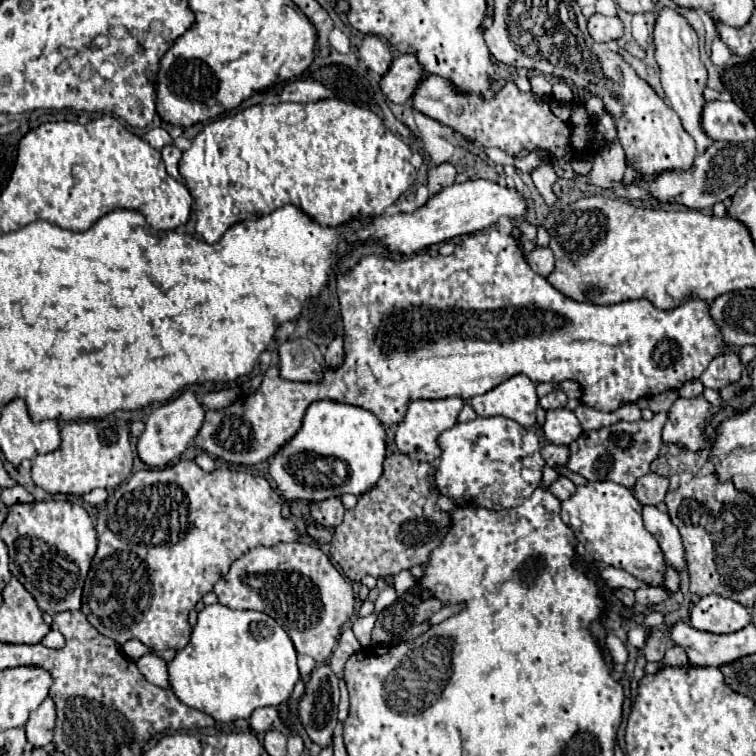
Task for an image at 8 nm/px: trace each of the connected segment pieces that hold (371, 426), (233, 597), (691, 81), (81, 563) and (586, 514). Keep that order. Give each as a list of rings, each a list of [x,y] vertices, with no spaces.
[[[314,401],[304,415],[300,431],[286,441],[270,457],[270,477],[278,485],[284,511],[290,511],[294,501],[326,501],[346,493],[366,493],[382,475],[382,461],[386,457],[384,427],[366,409],[338,401]]]
[[[304,541],[278,543],[272,547],[254,547],[246,551],[232,563],[228,575],[224,575],[216,583],[214,593],[218,595],[218,601],[230,609],[254,609],[276,619],[290,635],[296,651],[314,657],[318,663],[324,663],[332,655],[332,649],[340,639],[342,627],[350,621],[356,605],[352,583],[336,571],[330,559],[316,545]]]
[[[664,7],[658,13],[656,25],[654,25],[654,49],[656,49],[654,51],[656,61],[662,71],[660,79],[662,79],[662,87],[664,87],[668,105],[678,113],[682,127],[696,141],[698,153],[704,153],[714,143],[714,139],[710,139],[706,135],[706,131],[702,129],[702,109],[706,105],[704,89],[706,89],[706,81],[708,81],[708,71],[706,71],[704,63],[700,61],[696,31],[692,29],[692,25],[686,21],[684,15],[680,15],[678,11],[674,11],[670,7]]]
[[[36,501],[30,505],[12,505],[2,525],[2,539],[10,549],[12,575],[36,599],[38,607],[50,615],[82,607],[82,587],[90,571],[90,561],[96,553],[96,531],[82,505],[72,501]]]
[[[588,481],[586,485],[576,485],[572,497],[562,501],[560,515],[596,561],[628,571],[648,585],[662,585],[664,555],[658,541],[642,523],[642,505],[632,489],[614,481]]]

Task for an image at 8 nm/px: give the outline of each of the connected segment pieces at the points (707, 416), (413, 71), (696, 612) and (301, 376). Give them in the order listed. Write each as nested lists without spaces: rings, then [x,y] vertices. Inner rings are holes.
[[[704,397],[682,399],[672,405],[668,411],[668,421],[662,431],[662,441],[666,445],[678,445],[688,451],[700,451],[708,447],[708,437],[704,427],[712,421],[710,403]]]
[[[400,55],[392,61],[392,67],[388,73],[382,77],[380,87],[382,93],[392,101],[392,103],[404,103],[412,99],[416,87],[428,73],[422,69],[418,63],[416,55]]]
[[[714,593],[702,597],[690,611],[690,625],[694,629],[716,635],[736,633],[750,621],[752,615],[742,603]]]
[[[294,339],[280,345],[280,375],[288,381],[318,383],[326,371],[320,349],[308,339]]]

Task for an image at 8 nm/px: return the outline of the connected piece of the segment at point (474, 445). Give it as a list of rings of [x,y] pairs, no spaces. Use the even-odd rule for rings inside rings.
[[[500,415],[456,423],[452,429],[438,435],[438,447],[442,455],[434,473],[436,491],[464,507],[494,511],[518,507],[540,485],[542,469],[546,465],[540,455],[536,433]]]

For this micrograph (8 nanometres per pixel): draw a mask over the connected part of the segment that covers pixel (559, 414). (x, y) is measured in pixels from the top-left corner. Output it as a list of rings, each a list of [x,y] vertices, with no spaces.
[[[562,407],[562,409],[548,409],[546,411],[544,435],[550,443],[570,445],[574,439],[580,437],[580,433],[582,433],[582,427],[570,409]]]

